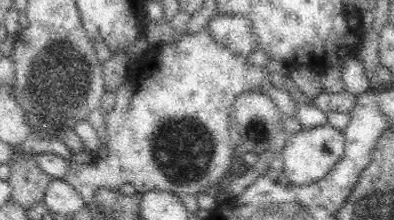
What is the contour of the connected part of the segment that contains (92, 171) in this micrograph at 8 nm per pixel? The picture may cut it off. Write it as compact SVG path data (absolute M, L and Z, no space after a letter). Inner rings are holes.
M208 28L188 32L172 44L153 45L153 48L144 51L143 56L143 62L135 63L135 59L129 61L130 77L120 84L114 108L105 117L105 157L92 164L70 162L63 175L65 182L80 194L85 204L92 203L96 190L120 190L125 183L132 183L141 194L155 190L178 197L200 197L226 188L226 179L231 176L236 154L230 143L230 115L234 101L246 91L270 87L274 81L274 72L268 65L254 65L248 60L248 56L232 52ZM158 53L152 65L143 64L144 60L148 60L145 56L155 56Z

